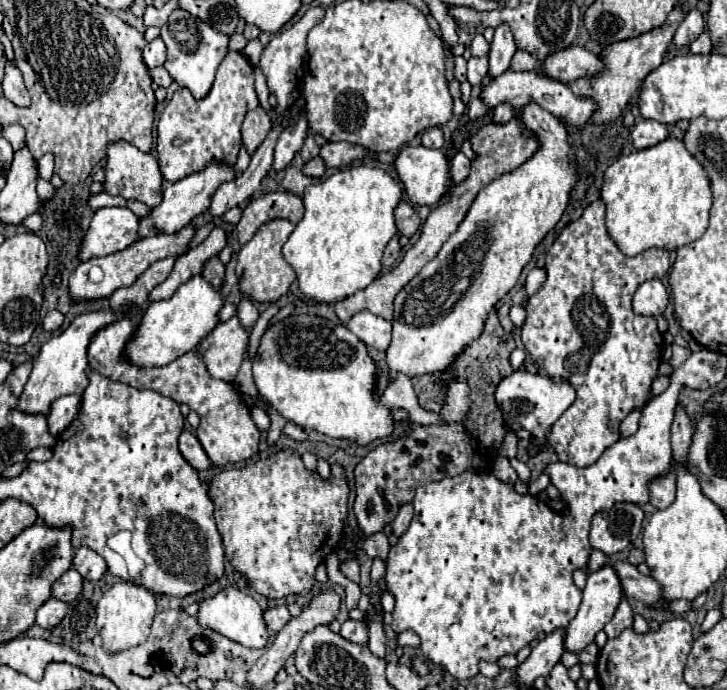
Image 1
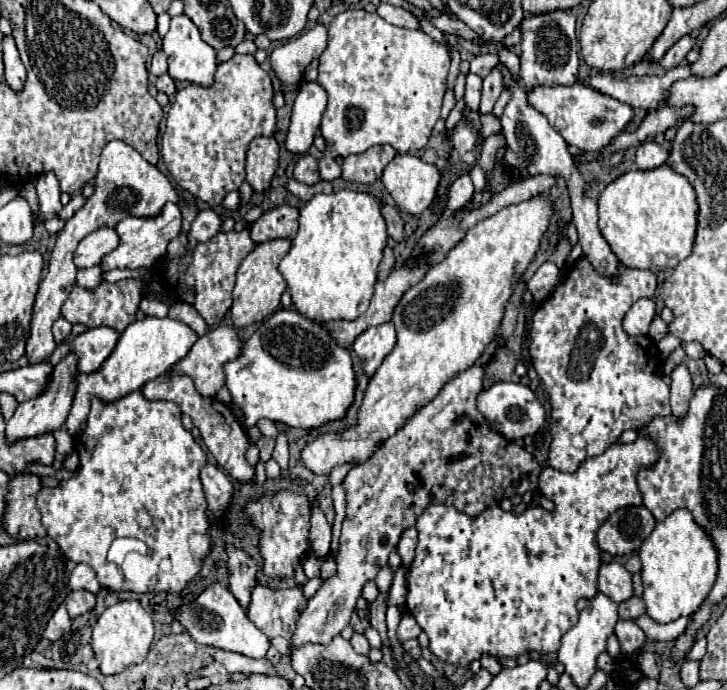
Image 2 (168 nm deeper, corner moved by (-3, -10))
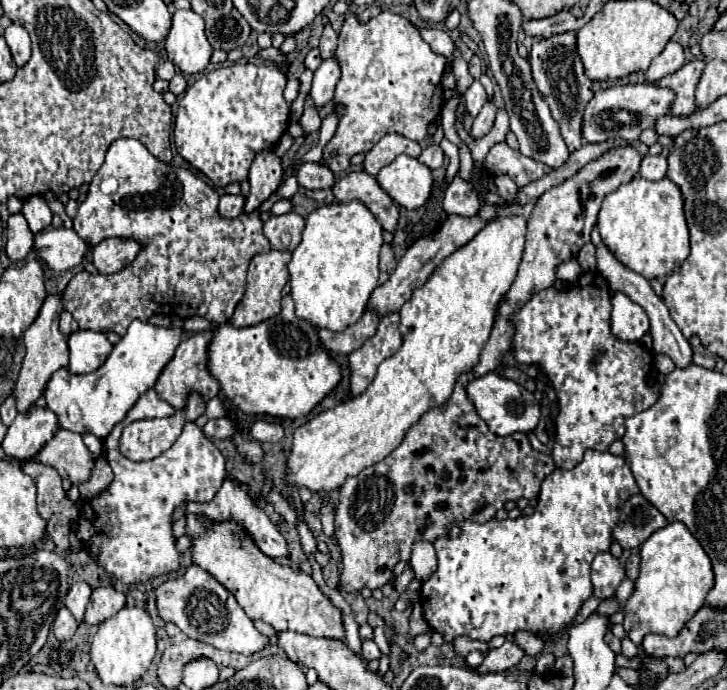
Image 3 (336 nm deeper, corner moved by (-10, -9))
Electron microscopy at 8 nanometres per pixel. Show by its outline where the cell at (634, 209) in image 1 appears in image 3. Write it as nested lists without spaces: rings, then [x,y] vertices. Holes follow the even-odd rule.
[[[636,177],[630,183],[620,185],[614,193],[604,197],[596,227],[602,243],[614,257],[646,279],[670,275],[690,253],[690,235],[680,189],[676,189],[668,177],[660,181],[644,181],[642,177]]]

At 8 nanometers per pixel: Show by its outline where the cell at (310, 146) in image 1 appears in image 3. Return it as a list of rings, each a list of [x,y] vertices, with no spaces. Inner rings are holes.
[[[320,163],[300,165],[296,177],[300,187],[306,187],[306,189],[328,189],[334,185],[334,173]]]

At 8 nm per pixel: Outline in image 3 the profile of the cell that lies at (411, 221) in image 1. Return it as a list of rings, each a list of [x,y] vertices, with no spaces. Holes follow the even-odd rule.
[[[352,171],[336,179],[332,193],[338,203],[350,203],[354,199],[364,203],[378,219],[382,229],[394,233],[398,223],[398,205],[388,197],[388,193],[380,189],[376,179],[366,171]]]

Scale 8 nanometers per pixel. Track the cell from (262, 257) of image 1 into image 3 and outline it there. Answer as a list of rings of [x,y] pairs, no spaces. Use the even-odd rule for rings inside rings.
[[[268,251],[268,253],[260,253],[250,261],[248,267],[248,283],[246,283],[246,293],[242,297],[242,301],[238,303],[230,323],[234,327],[250,327],[256,325],[260,321],[266,321],[274,315],[280,313],[280,299],[282,299],[282,287],[288,281],[288,261],[290,261],[290,253],[288,251]]]

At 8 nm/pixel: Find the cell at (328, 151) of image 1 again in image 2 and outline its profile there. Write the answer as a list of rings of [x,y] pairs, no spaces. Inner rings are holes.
[[[373,146],[363,154],[351,154],[341,162],[341,178],[347,182],[373,184],[383,176],[387,164],[395,158],[395,150],[391,146]]]

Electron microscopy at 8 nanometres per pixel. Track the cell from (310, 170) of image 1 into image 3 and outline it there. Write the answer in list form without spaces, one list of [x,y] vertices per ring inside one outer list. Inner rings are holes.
[[[382,11],[368,23],[358,23],[356,15],[346,17],[336,57],[342,67],[342,77],[336,85],[334,101],[342,103],[340,125],[336,135],[326,145],[326,161],[332,173],[348,169],[350,157],[370,151],[386,133],[400,133],[408,139],[422,141],[428,125],[442,109],[442,75],[446,59],[436,55],[420,37],[420,31],[402,15]],[[336,151],[336,157],[330,153]]]

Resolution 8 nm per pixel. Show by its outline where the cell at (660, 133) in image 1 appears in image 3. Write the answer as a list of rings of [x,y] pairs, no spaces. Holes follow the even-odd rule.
[[[644,155],[640,175],[648,181],[660,181],[666,175],[666,159],[662,155]]]

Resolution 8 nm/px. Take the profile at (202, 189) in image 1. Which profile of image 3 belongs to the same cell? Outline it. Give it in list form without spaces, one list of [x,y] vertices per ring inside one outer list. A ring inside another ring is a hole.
[[[108,239],[92,249],[92,263],[98,273],[110,275],[120,271],[124,265],[128,265],[128,261],[132,261],[132,257],[136,257],[138,251],[140,245],[136,241]]]

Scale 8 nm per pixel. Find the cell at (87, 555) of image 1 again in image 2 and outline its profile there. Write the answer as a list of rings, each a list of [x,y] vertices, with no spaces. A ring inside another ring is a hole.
[[[75,564],[75,568],[71,570],[69,586],[71,586],[71,590],[89,590],[93,594],[97,594],[101,590],[97,576],[89,564]]]

